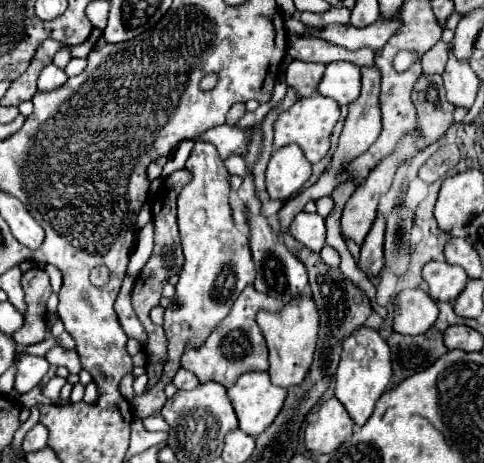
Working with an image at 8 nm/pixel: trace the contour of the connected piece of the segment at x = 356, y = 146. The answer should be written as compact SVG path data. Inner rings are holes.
M375 66L373 68L361 68L361 72L363 72L363 88L361 88L359 98L349 104L349 114L345 118L345 126L343 126L343 132L339 136L339 144L337 144L337 150L333 154L331 166L319 176L319 180L313 186L305 188L303 192L299 192L297 196L293 196L291 200L287 200L283 204L283 208L277 214L281 230L289 228L289 222L293 220L293 216L299 214L299 212L303 212L303 208L305 208L305 204L309 200L319 200L323 196L329 196L335 190L337 178L339 178L339 174L343 174L343 170L347 168L347 164L351 164L351 160L355 160L357 156L361 156L363 152L367 152L369 146L377 140L377 136L381 132L381 112L379 112L379 82L381 82L381 76L379 76L379 70Z

